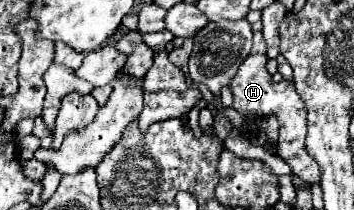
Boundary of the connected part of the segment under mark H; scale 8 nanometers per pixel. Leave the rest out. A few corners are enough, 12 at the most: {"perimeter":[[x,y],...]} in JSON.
{"perimeter":[[261,31],[231,79],[233,109],[275,115],[277,155],[307,183],[321,169],[305,149],[307,107],[265,67]]}

